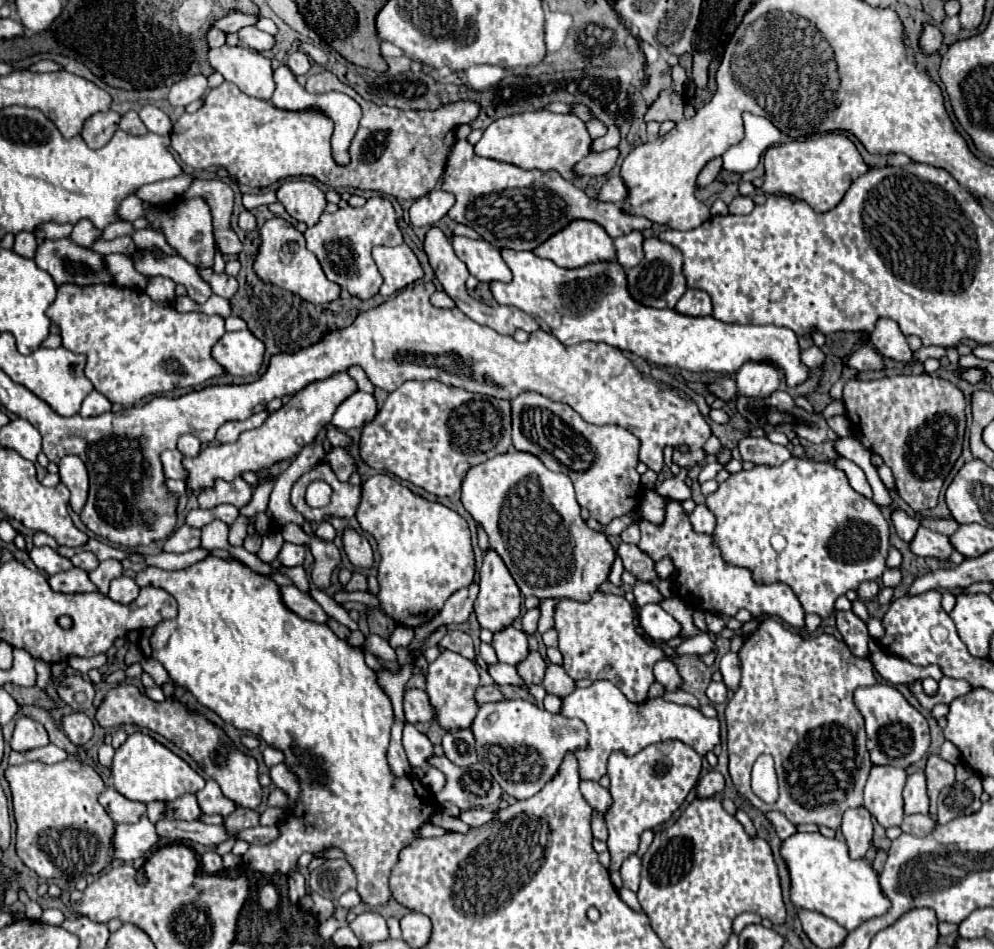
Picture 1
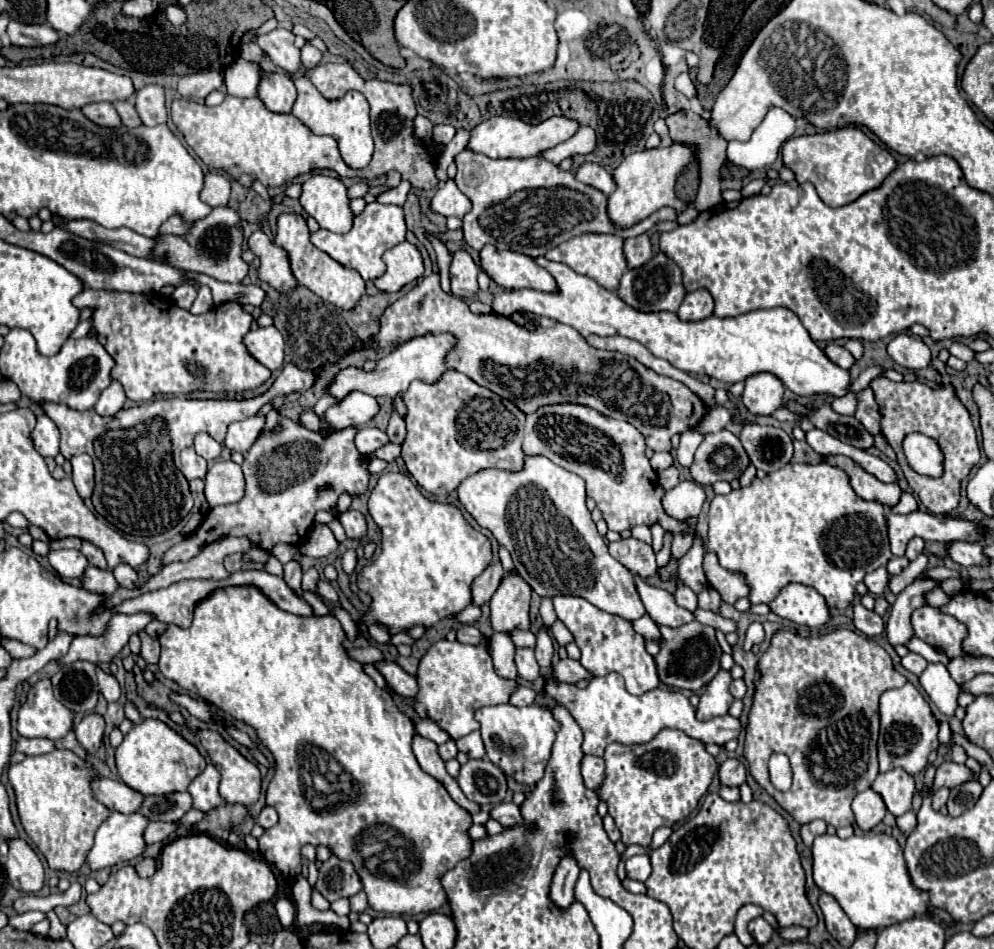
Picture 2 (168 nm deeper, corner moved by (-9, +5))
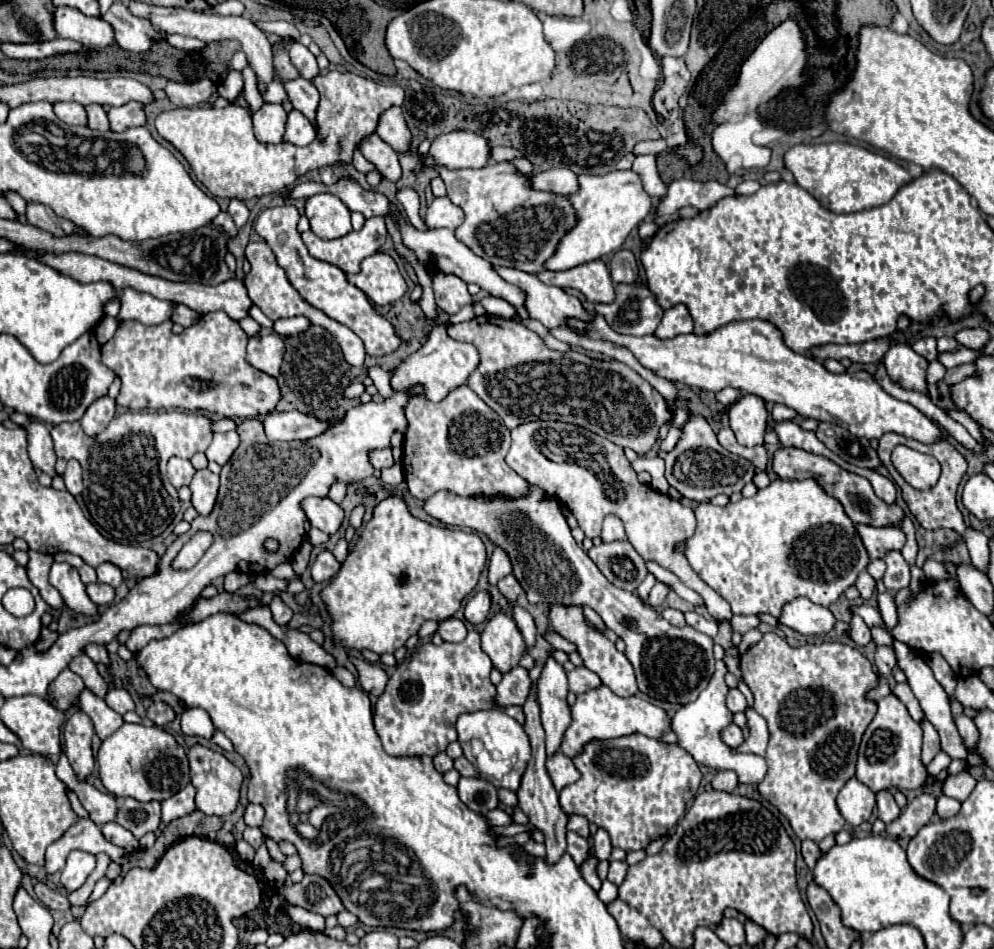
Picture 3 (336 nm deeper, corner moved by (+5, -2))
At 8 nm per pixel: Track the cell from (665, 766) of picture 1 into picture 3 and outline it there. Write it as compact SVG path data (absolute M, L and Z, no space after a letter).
M640 733L610 741L590 741L590 745L586 745L586 749L582 749L582 753L572 761L580 771L580 779L560 791L562 809L568 815L584 815L590 823L606 829L612 839L612 847L620 847L624 851L646 849L650 841L664 837L684 817L686 805L696 797L702 781L696 761L682 747L666 745L660 739L642 737Z

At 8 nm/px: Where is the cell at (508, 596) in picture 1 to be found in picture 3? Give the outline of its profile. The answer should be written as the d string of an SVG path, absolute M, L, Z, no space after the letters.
M496 613L492 619L488 619L482 631L482 649L492 659L494 669L498 669L502 675L514 669L524 655L524 641L514 619L506 617L504 613Z

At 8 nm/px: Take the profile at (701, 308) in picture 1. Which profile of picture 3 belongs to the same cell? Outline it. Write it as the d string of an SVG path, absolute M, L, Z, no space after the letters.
M676 305L672 309L668 309L658 325L658 335L660 339L674 339L678 335L684 335L684 333L690 333L692 331L692 317L688 313L688 309L684 305Z

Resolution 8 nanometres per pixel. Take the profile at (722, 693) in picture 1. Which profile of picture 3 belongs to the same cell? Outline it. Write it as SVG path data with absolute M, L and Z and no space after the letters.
M730 689L728 691L728 709L732 711L732 713L744 713L746 711L746 707L748 707L748 703L746 703L746 697L738 691L738 689Z

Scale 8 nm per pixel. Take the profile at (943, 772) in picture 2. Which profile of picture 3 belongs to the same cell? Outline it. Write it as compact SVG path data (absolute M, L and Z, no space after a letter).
M964 771L964 773L956 775L956 777L948 777L948 779L942 783L942 791L944 791L948 797L958 799L958 801L964 801L964 799L974 791L974 787L976 787L976 779L974 779L968 771Z

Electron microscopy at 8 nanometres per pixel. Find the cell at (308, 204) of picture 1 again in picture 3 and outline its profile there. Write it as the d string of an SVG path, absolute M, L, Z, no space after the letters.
M320 193L306 201L306 215L320 239L338 239L352 231L350 211L332 193Z

